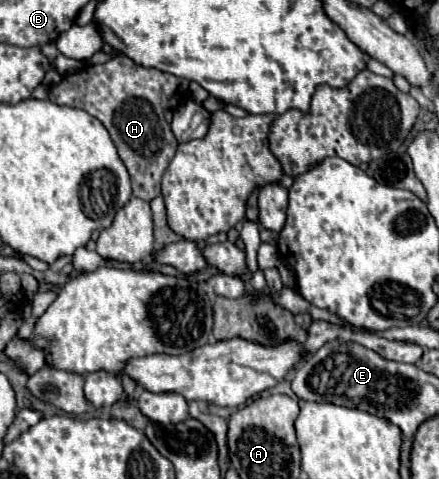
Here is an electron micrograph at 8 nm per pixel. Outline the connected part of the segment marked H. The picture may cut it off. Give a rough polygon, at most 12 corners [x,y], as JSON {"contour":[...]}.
{"contour":[[125,54],[65,76],[51,102],[107,128],[151,202],[177,150],[165,108],[189,80]]}

